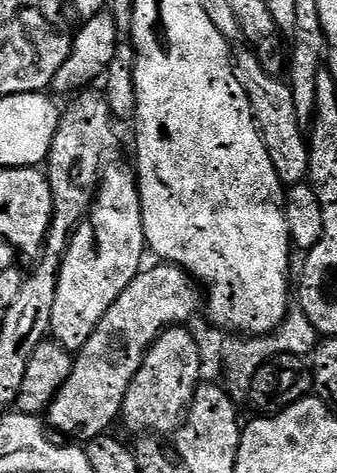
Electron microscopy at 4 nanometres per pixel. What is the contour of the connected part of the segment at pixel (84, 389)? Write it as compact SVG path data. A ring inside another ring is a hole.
M146 266L138 273L135 281L123 289L119 301L111 305L95 333L91 333L87 345L76 352L71 377L67 377L47 412L48 426L54 432L62 431L65 437L82 435L85 441L106 434L116 419L118 422L127 389L145 360L150 345L168 327L188 324L197 306L200 303L202 306L203 295L195 286L193 276L181 267L157 266L161 267Z

